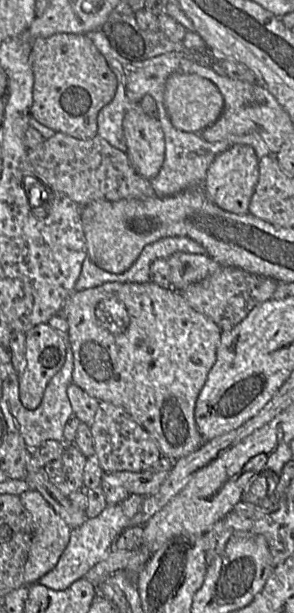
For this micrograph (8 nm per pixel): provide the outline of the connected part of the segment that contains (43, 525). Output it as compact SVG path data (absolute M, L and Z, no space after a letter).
M28 490L21 493L19 497L24 507L30 512L33 521L34 533L29 556L24 567L26 583L33 584L57 565L69 543L73 528L55 512L38 491Z

